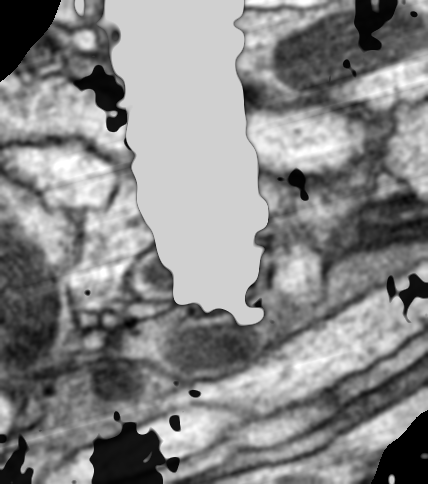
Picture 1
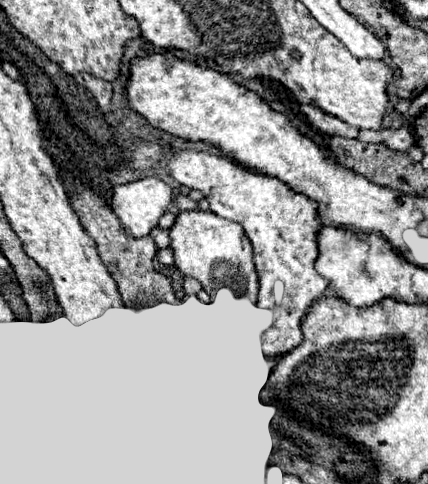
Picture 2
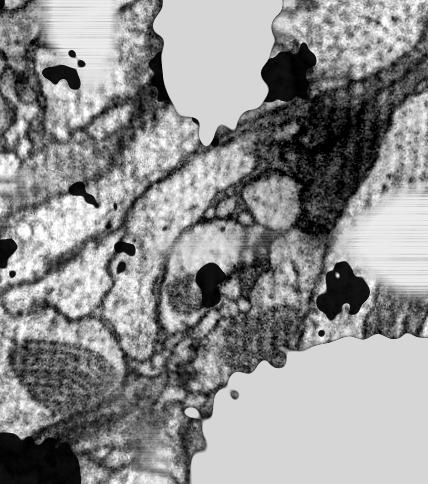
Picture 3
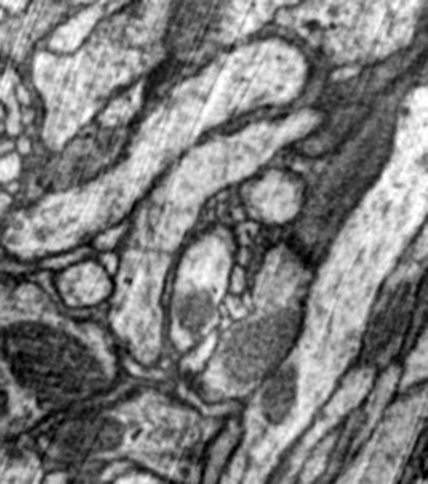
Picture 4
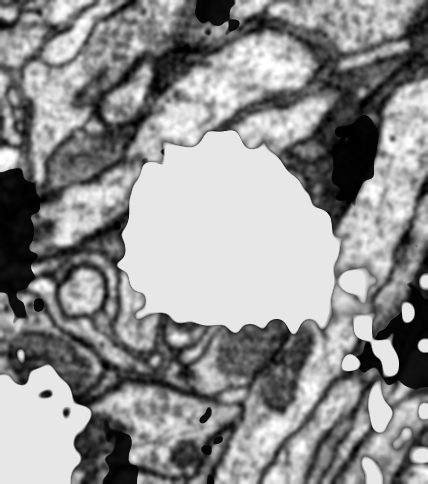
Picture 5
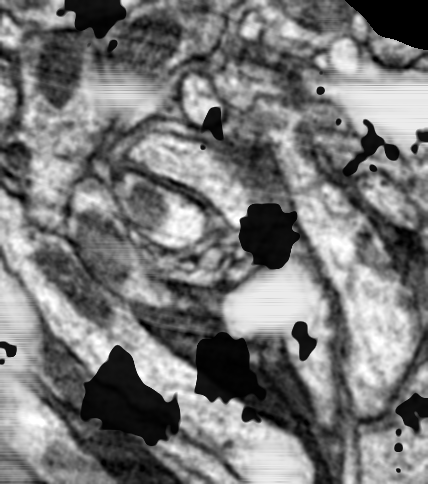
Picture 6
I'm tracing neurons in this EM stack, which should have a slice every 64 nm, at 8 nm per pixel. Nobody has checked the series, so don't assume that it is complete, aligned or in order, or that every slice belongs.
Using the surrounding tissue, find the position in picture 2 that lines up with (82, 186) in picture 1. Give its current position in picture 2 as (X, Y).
(350, 266)

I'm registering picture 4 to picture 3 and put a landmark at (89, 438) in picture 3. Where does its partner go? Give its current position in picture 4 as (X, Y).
(93, 443)

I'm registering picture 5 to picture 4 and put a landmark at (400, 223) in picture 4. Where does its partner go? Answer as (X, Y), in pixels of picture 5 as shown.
(388, 229)

